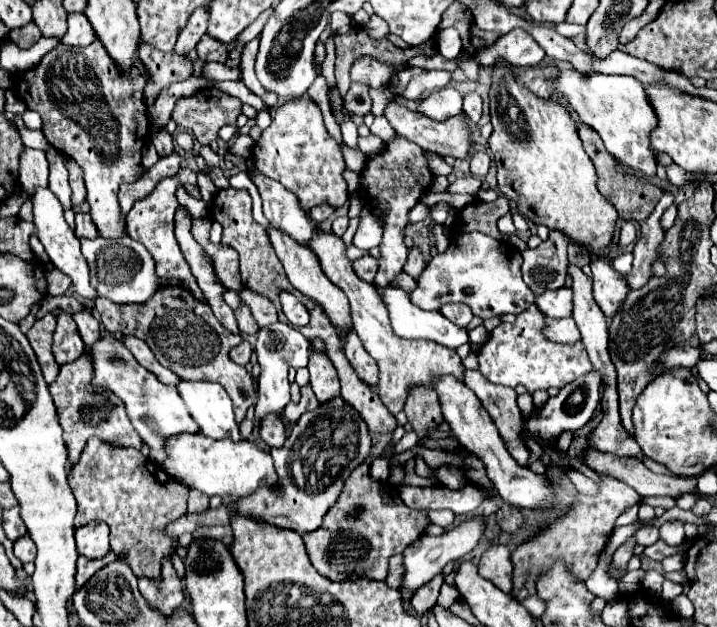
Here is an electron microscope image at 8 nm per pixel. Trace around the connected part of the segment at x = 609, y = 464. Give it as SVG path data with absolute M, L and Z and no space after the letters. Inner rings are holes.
M590 449L586 453L586 465L592 467L596 473L608 473L624 483L628 483L632 489L638 491L642 497L672 497L678 499L684 493L696 491L696 479L682 479L672 475L658 475L652 473L642 465L638 459L622 459L616 455L606 455Z

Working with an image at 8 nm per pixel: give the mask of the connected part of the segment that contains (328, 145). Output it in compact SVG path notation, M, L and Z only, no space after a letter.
M308 97L290 99L276 109L272 125L264 129L256 149L252 149L252 157L264 175L280 181L298 197L304 211L318 203L340 207L348 201L348 185L342 175L346 171L342 149L326 131L320 107Z

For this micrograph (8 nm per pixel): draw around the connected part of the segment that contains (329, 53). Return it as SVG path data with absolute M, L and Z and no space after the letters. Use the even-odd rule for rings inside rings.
M331 34L328 37L326 42L326 57L322 62L321 72L323 76L326 78L329 90L334 89L336 87L336 79L335 79L335 59L336 59L336 51L335 51L335 43L334 43L335 34Z

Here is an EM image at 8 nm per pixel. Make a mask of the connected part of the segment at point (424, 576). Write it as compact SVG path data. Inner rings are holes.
M472 517L472 519L466 519L462 521L460 525L448 529L444 535L440 537L430 537L430 535L424 535L420 537L418 541L414 541L410 547L406 547L406 551L402 553L404 561L402 561L402 567L404 567L404 575L402 575L402 581L400 581L400 589L414 595L422 585L426 585L428 581L432 581L448 561L458 561L462 559L466 553L470 553L480 537L484 535L484 529L486 529L486 519L484 517Z

